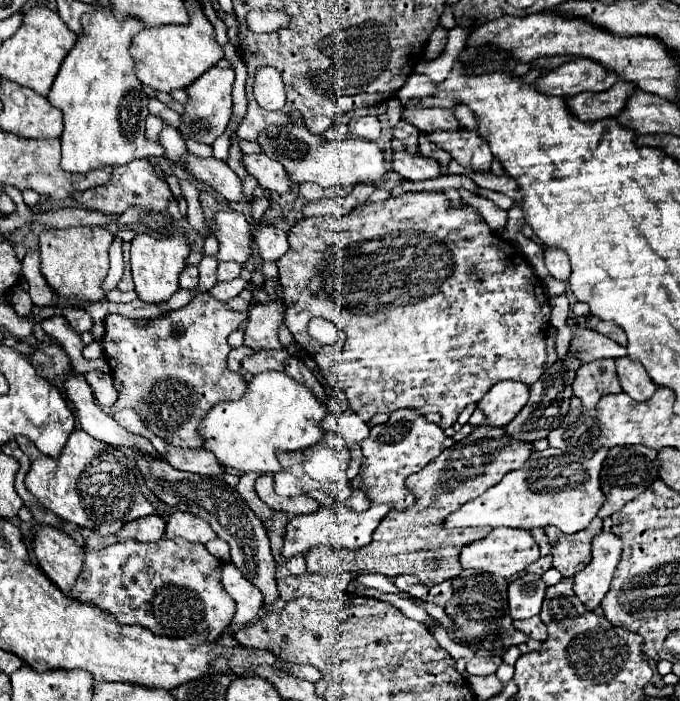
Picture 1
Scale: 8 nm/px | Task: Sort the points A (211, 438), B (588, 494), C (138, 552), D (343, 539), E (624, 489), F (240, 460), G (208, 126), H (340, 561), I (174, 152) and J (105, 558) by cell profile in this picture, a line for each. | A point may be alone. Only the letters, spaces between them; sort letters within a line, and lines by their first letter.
A F
B
C J
D
E
G
H
I

